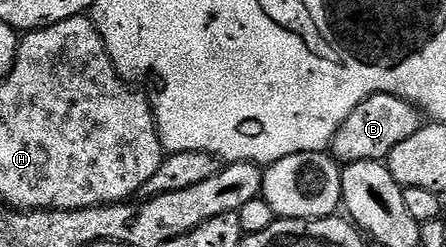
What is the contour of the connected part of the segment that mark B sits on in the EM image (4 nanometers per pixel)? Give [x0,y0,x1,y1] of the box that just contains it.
[329,94,425,164]

